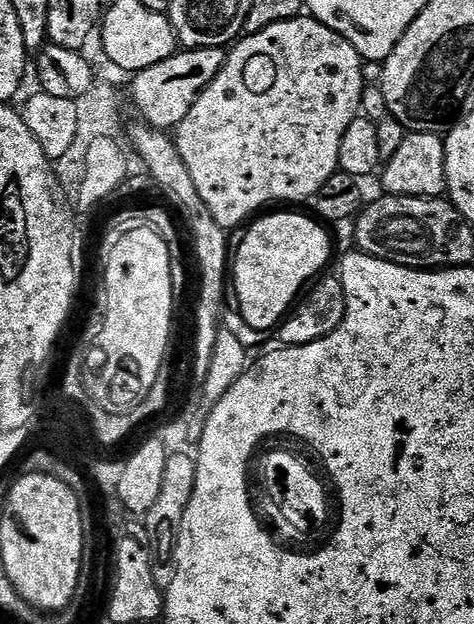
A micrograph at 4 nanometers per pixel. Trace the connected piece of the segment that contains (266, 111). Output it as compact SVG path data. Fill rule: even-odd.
M310 17L281 21L277 25L269 25L265 29L261 29L261 33L256 35L243 35L227 51L227 59L223 63L223 68L217 73L217 77L213 77L213 81L209 86L195 98L195 104L191 106L186 117L180 121L173 135L175 147L180 153L181 161L188 169L189 176L193 179L193 185L196 186L201 201L208 207L208 211L217 225L224 229L231 229L231 227L237 226L238 223L244 222L243 224L246 224L252 216L264 210L262 207L266 203L299 205L295 203L301 202L302 199L303 202L310 201L313 193L317 193L317 189L321 189L321 185L325 185L325 181L329 181L329 177L335 175L335 172L339 170L341 137L345 137L345 129L349 129L349 125L360 114L361 93L365 86L362 79L364 62L364 59L357 53L357 49L353 45L349 45L349 41L345 41L345 37L341 37L321 21Z

